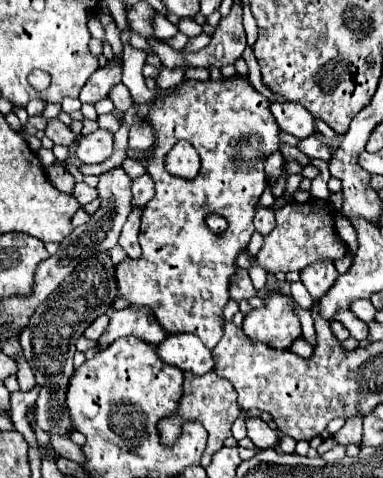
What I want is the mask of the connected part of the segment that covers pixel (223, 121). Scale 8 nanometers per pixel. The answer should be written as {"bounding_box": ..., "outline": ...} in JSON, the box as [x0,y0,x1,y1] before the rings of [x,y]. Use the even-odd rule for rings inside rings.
{"bounding_box":[117,75,281,349],"outline":[[[237,75],[237,77],[223,79],[223,81],[211,81],[211,79],[209,79],[209,81],[181,81],[181,83],[177,83],[173,89],[175,89],[175,91],[173,91],[171,95],[167,95],[165,99],[155,101],[155,103],[151,105],[151,109],[149,109],[147,121],[149,121],[151,127],[153,127],[155,143],[153,143],[147,151],[131,151],[131,153],[129,153],[129,159],[141,161],[141,163],[145,165],[147,173],[151,175],[151,179],[153,179],[153,183],[155,183],[155,197],[145,205],[143,217],[141,217],[139,243],[141,243],[143,255],[141,255],[139,261],[133,261],[133,267],[117,267],[117,285],[119,285],[119,295],[125,297],[125,299],[129,299],[131,305],[145,305],[145,307],[151,307],[153,313],[155,313],[155,317],[157,317],[157,321],[163,325],[163,329],[167,329],[169,333],[193,333],[193,335],[197,335],[197,337],[205,343],[205,347],[213,349],[213,347],[219,343],[219,339],[223,337],[223,307],[225,307],[227,301],[229,301],[229,281],[231,281],[231,277],[233,277],[233,273],[235,273],[235,257],[249,245],[249,239],[251,239],[251,235],[253,235],[253,231],[255,231],[255,229],[253,229],[255,205],[257,205],[261,193],[263,193],[265,187],[267,187],[267,177],[265,177],[263,165],[265,165],[265,159],[267,159],[269,155],[273,155],[273,153],[277,153],[277,151],[281,149],[281,137],[279,137],[281,131],[279,131],[279,125],[275,125],[275,117],[273,117],[273,113],[271,113],[271,109],[269,109],[269,101],[267,101],[265,97],[261,97],[247,81],[245,81],[243,77],[239,77],[239,75]],[[177,139],[185,139],[185,141],[189,141],[191,145],[197,145],[197,153],[199,153],[199,157],[201,157],[201,171],[199,171],[199,175],[197,175],[193,181],[171,181],[169,175],[167,175],[167,169],[165,169],[165,163],[163,163],[163,161],[165,161],[165,155],[171,151],[171,147],[177,143]],[[211,213],[217,213],[217,215],[221,215],[221,217],[227,219],[229,227],[227,227],[225,233],[215,235],[215,233],[207,227],[205,217],[211,215]]]}

